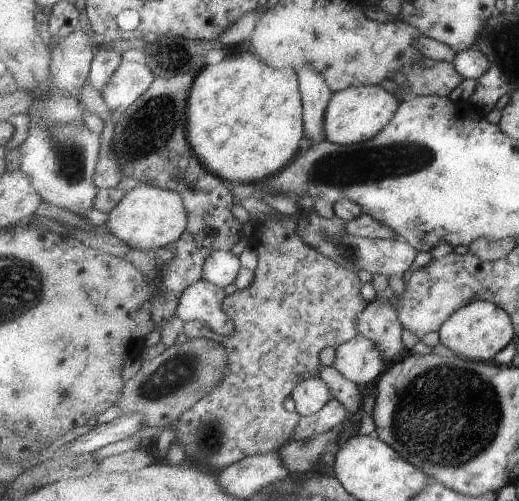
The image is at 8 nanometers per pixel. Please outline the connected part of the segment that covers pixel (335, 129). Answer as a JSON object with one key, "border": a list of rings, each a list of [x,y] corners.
{"border":[[[382,85],[352,86],[337,91],[325,115],[324,127],[328,140],[340,145],[354,145],[371,140],[389,126],[402,103],[399,96],[388,92]]]}

